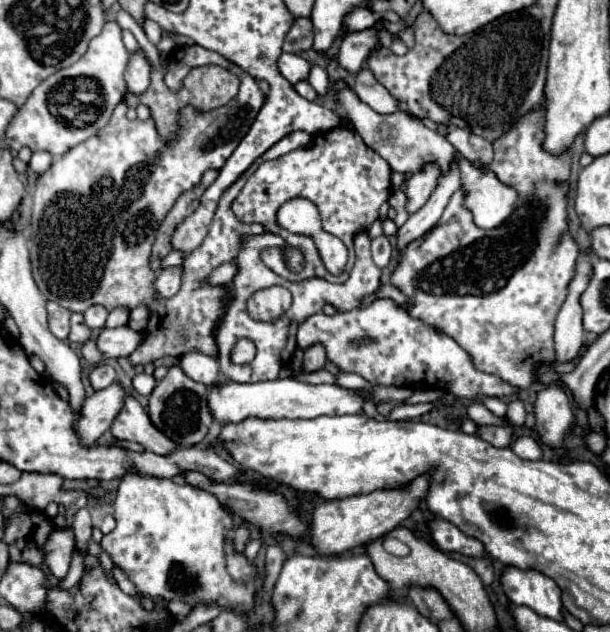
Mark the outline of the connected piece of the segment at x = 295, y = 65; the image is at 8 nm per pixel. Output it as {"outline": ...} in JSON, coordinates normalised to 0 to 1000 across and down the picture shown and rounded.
{"outline":[[[461,85],[461,92],[454,95],[454,104],[457,104],[457,114],[461,114],[477,133],[507,127],[510,101],[507,101],[500,92],[487,89],[487,85]]]}

